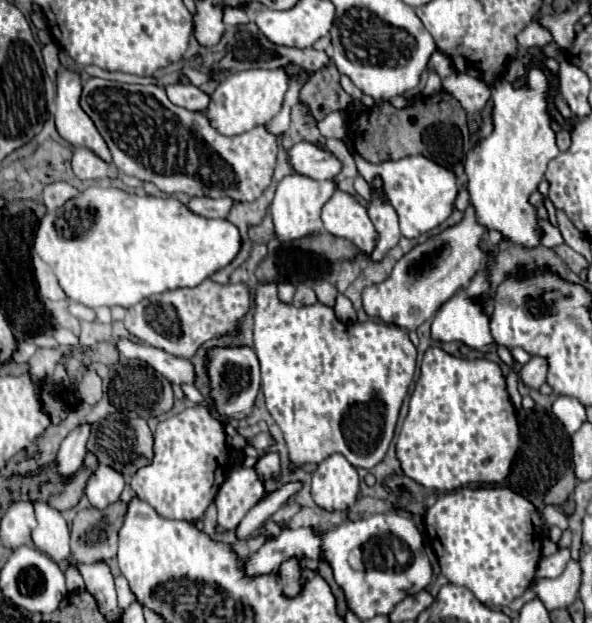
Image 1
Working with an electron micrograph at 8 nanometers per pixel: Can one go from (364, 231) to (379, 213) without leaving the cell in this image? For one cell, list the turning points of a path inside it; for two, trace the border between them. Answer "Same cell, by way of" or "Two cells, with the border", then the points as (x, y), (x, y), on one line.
Two cells, with the border (366, 204), (368, 216), (378, 235), (378, 241), (369, 256)

